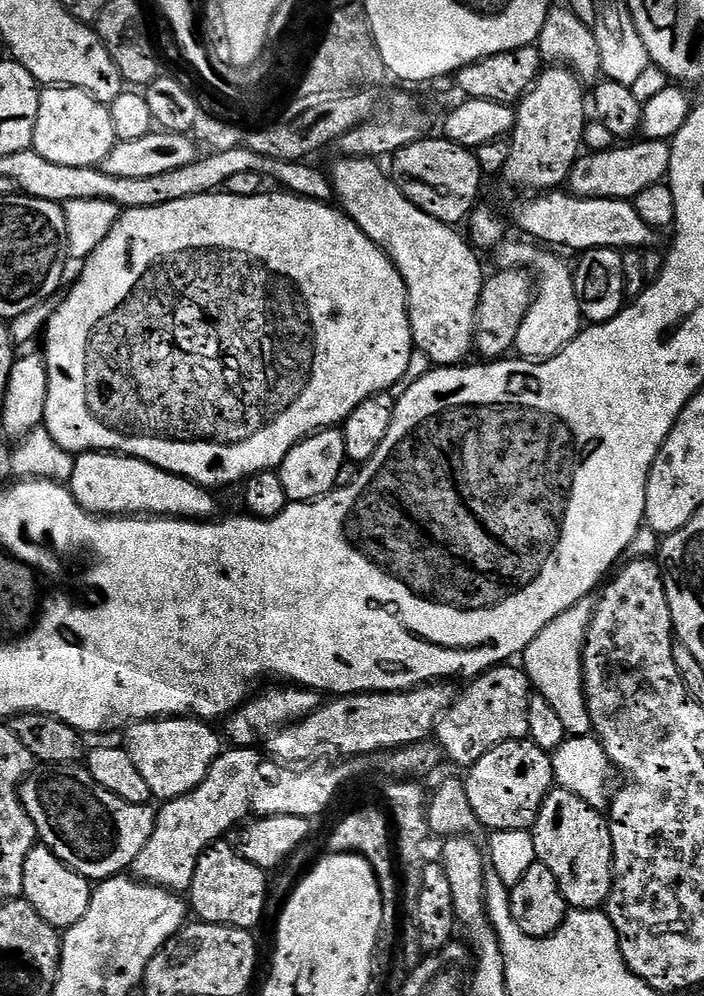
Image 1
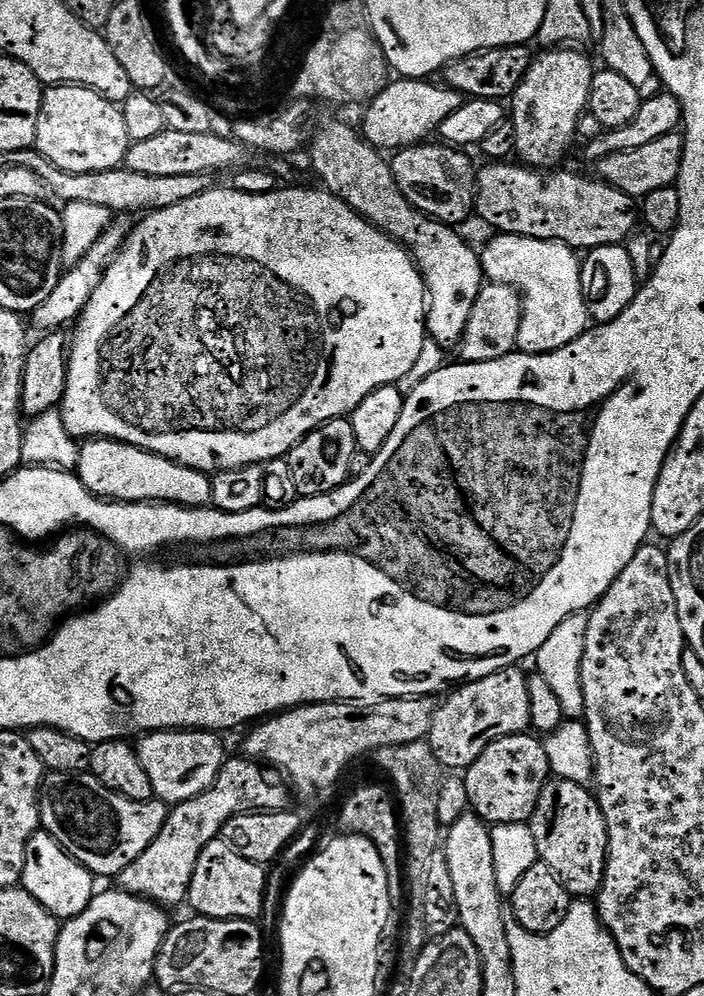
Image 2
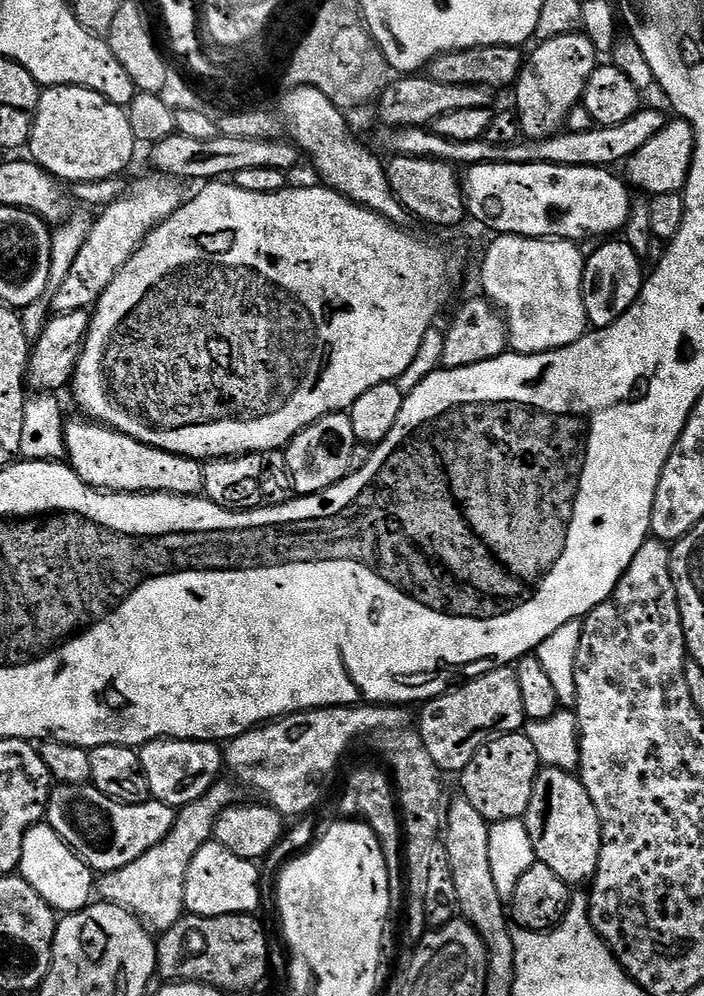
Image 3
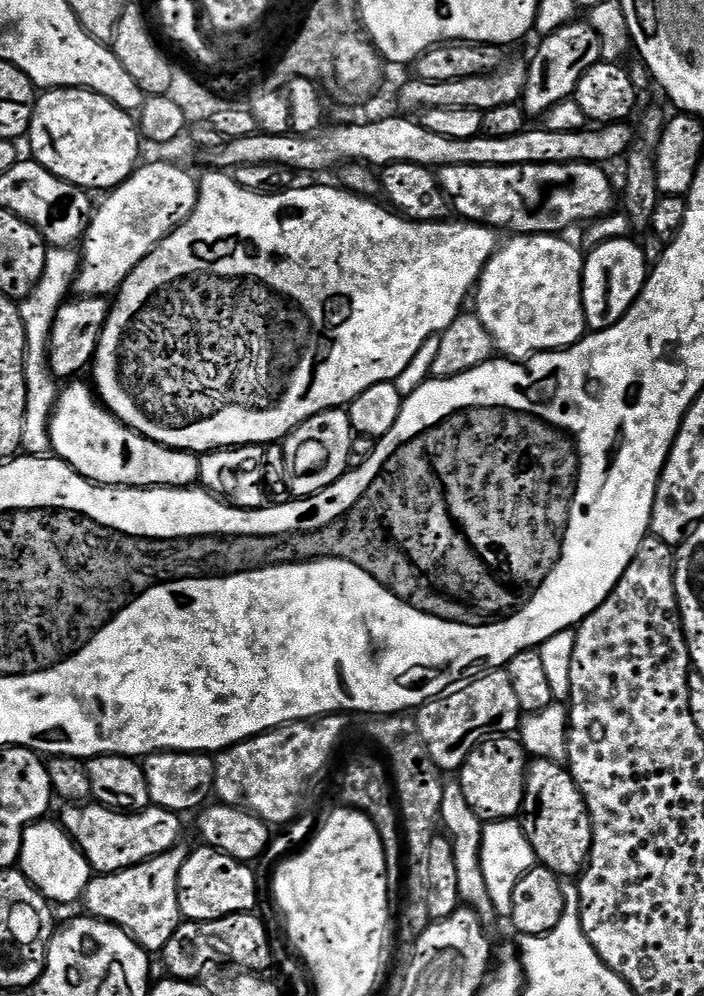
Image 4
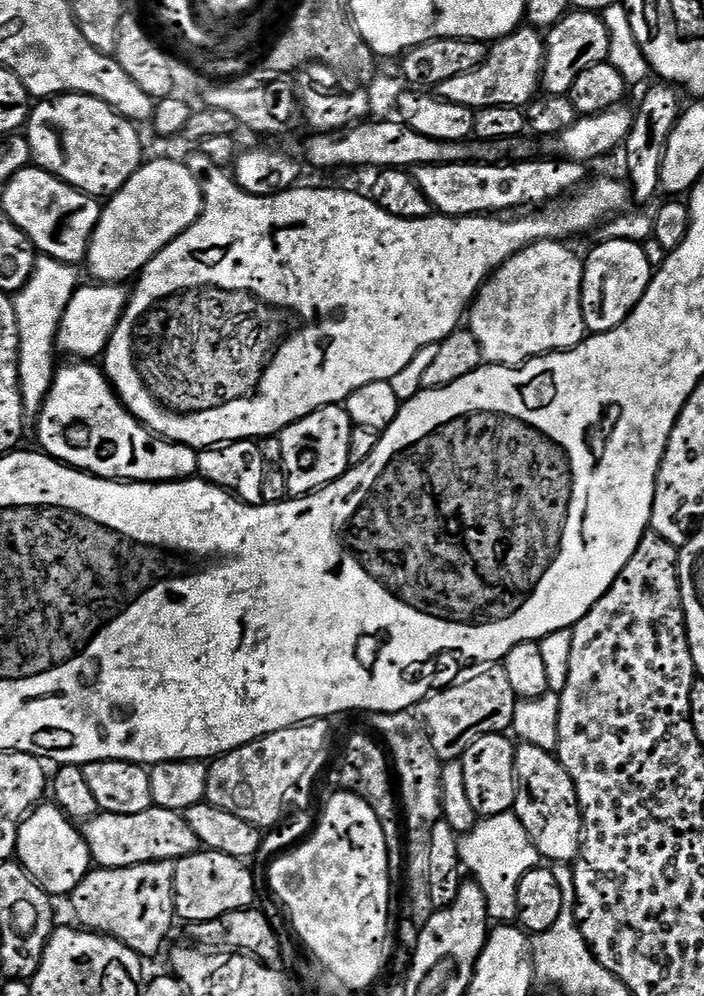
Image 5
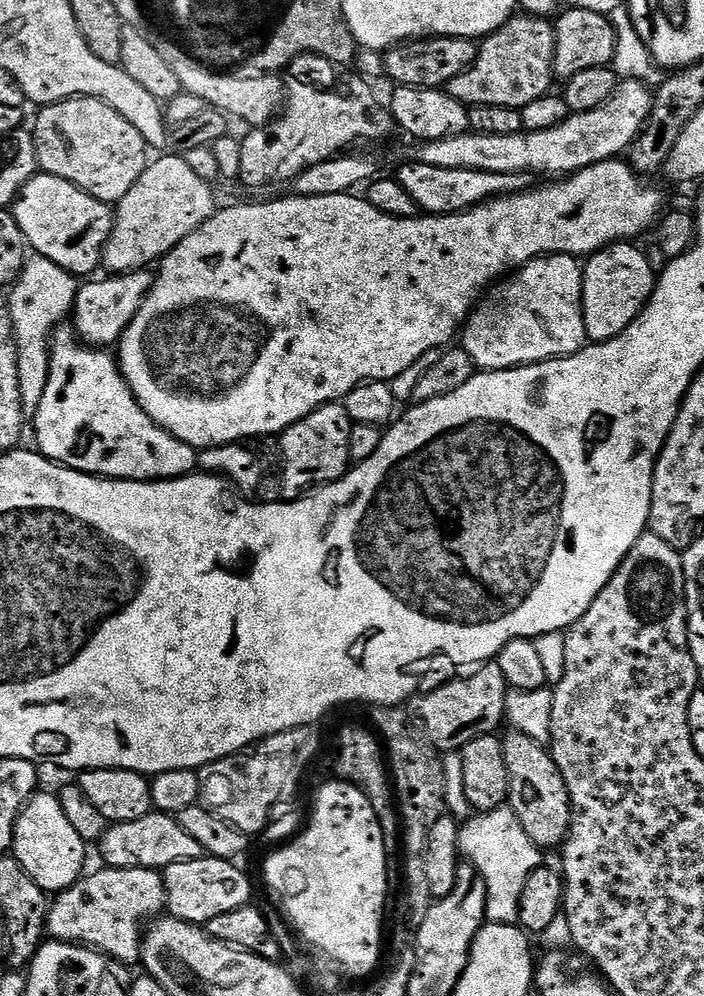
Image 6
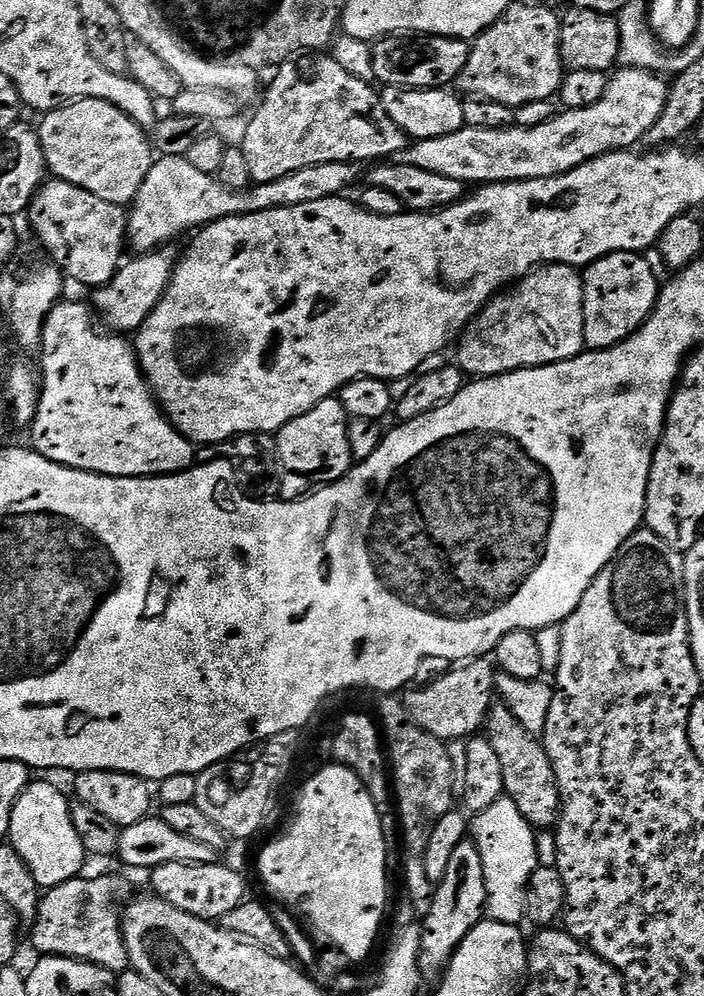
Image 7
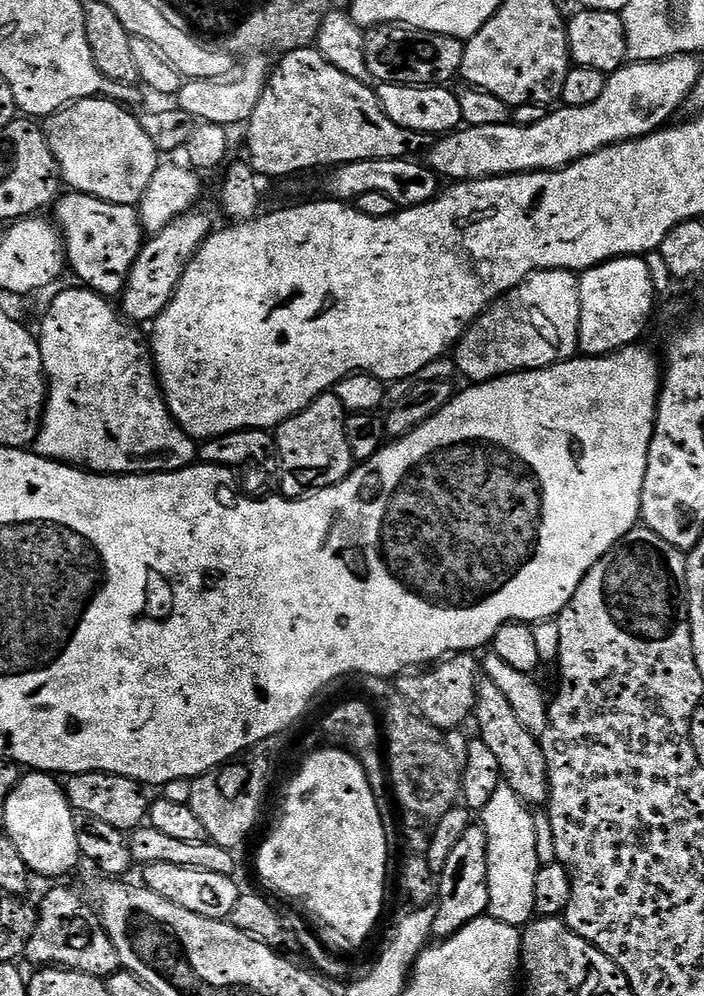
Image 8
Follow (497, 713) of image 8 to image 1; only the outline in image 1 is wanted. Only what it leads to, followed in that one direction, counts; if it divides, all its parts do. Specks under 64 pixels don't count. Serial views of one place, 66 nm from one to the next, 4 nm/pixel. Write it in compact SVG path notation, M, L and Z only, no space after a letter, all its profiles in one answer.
M556 786L542 802L536 825L530 831L536 859L558 878L569 909L603 909L612 893L612 839L605 813L589 806L578 794Z

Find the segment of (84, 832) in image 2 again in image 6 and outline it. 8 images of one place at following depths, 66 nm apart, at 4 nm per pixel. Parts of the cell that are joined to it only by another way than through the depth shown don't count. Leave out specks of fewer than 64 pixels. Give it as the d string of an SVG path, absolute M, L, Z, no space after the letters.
M153 812L149 816L138 818L134 822L112 824L99 841L98 848L104 851L103 863L110 868L154 868L163 870L174 862L197 860L206 853L186 830L182 830L179 819L166 812Z

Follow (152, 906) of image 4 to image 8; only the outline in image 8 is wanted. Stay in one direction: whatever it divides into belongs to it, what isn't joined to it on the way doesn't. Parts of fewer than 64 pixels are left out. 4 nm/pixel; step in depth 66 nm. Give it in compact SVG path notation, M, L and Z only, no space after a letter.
M52 888L45 894L44 901L38 904L36 929L26 956L36 966L67 968L70 972L107 978L121 971L118 950L114 950L106 930L101 926L95 907L81 893L80 896L68 888Z

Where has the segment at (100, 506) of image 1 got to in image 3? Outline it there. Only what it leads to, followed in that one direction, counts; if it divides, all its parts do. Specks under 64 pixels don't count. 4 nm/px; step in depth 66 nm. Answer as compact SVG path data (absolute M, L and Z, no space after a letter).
M79 418L64 429L70 466L92 488L125 494L166 492L169 496L200 496L204 491L204 464L161 448L138 442L99 422Z

